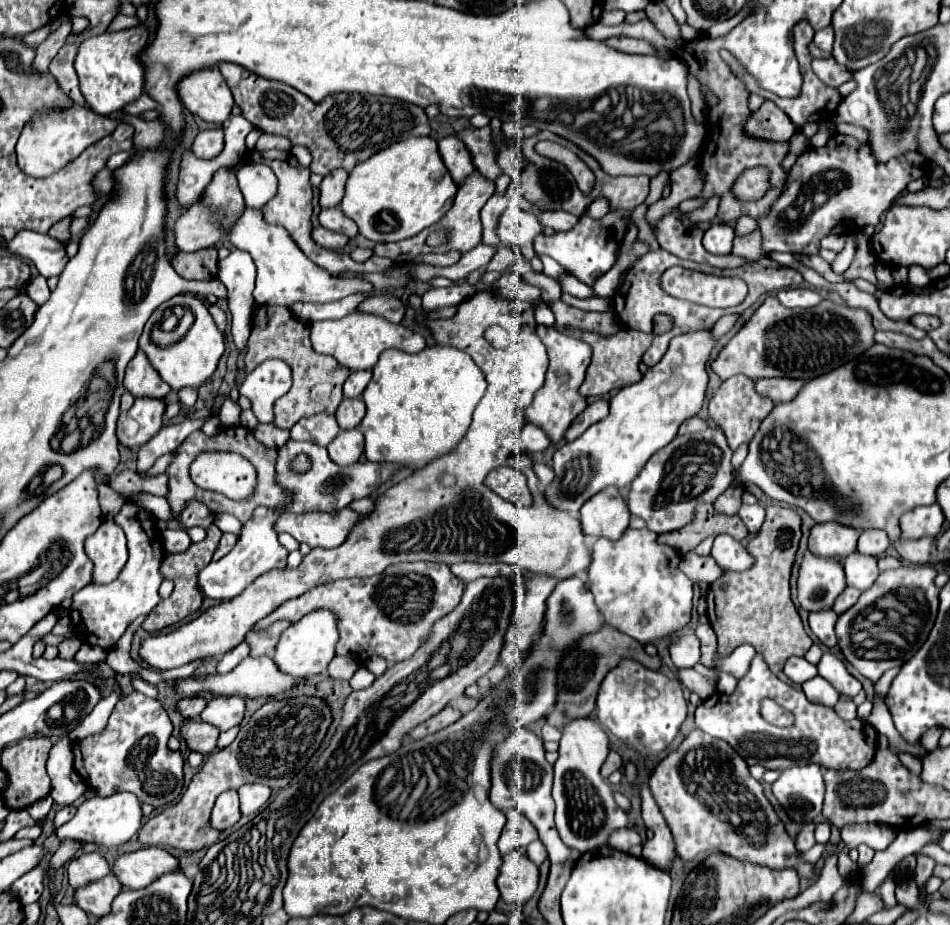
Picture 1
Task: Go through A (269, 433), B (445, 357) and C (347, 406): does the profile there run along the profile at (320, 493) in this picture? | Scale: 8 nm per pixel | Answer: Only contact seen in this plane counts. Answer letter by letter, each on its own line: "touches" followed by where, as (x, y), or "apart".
A: touches (283, 444)
B: touches (384, 461)
C: apart

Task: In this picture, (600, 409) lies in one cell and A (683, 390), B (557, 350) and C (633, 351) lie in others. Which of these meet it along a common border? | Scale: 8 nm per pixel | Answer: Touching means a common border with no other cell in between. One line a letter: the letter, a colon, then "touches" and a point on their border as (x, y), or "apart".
A: touches (591, 424)
B: touches (575, 419)
C: touches (596, 397)

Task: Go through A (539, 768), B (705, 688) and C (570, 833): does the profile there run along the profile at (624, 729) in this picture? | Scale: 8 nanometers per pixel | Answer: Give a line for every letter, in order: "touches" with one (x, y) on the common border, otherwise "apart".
A: apart
B: touches (681, 684)
C: touches (602, 725)

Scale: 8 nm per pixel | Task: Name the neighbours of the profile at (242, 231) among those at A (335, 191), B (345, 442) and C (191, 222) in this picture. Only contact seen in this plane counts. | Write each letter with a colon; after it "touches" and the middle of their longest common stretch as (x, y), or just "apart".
A: apart
B: apart
C: touches (233, 222)

